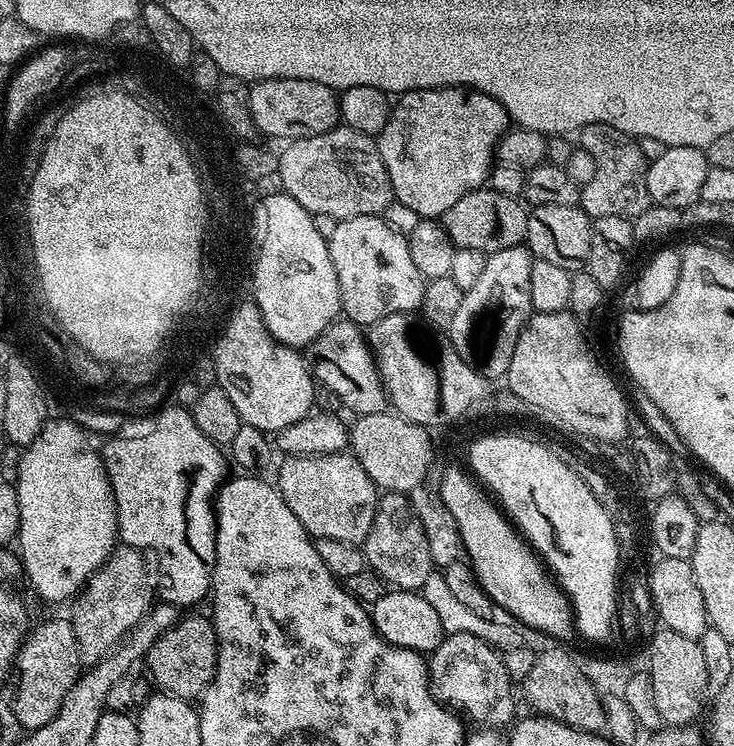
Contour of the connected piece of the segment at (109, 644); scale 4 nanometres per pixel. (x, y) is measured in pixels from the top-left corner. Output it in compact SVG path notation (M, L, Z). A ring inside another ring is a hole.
M125 543L113 548L103 566L89 578L88 583L75 597L71 605L73 608L70 623L78 642L81 665L94 665L103 656L107 656L152 607L154 584L152 592L148 568L140 556L143 556L141 549L132 548Z

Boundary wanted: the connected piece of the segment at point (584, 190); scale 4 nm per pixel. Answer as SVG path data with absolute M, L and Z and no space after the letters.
M587 124L580 129L578 139L579 147L584 148L594 158L594 179L581 187L579 207L593 220L632 220L638 214L642 214L642 210L646 210L652 204L652 199L646 188L649 162L639 149L638 139L605 124Z

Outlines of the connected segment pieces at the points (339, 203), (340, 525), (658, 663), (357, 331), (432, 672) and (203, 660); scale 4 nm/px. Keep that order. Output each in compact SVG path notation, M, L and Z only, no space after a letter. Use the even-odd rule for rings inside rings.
M343 126L331 128L326 134L296 140L289 155L280 155L279 182L279 187L293 196L312 215L330 214L331 218L338 221L359 216L379 216L394 199L390 186L390 174L376 148L376 140L358 130Z
M345 450L325 456L288 456L285 461L280 468L278 491L286 506L294 510L294 518L302 522L308 535L316 540L337 540L357 546L363 545L366 534L370 534L370 522L374 522L378 489L352 452Z
M661 627L660 632L652 636L652 641L648 644L648 654L646 661L653 666L652 673L646 676L647 683L652 684L650 693L653 698L653 704L657 707L658 714L661 715L663 723L668 726L692 726L700 716L700 711L705 711L704 698L707 693L707 674L705 659L702 656L702 646L699 640L686 638L686 634L678 634L674 630Z
M340 318L337 324L336 321L329 323L311 344L310 367L313 377L323 387L334 390L345 409L349 408L353 414L364 416L379 412L385 407L386 393L380 380L380 369L376 367L376 358L368 347L361 325Z
M472 634L445 635L443 642L429 655L428 676L428 685L436 700L460 713L463 717L468 716L478 726L502 728L515 719L516 702L512 692L514 684L511 676L506 672L503 657L493 646Z
M185 615L152 643L146 657L151 683L168 696L192 702L204 695L216 672L216 629L207 615Z

